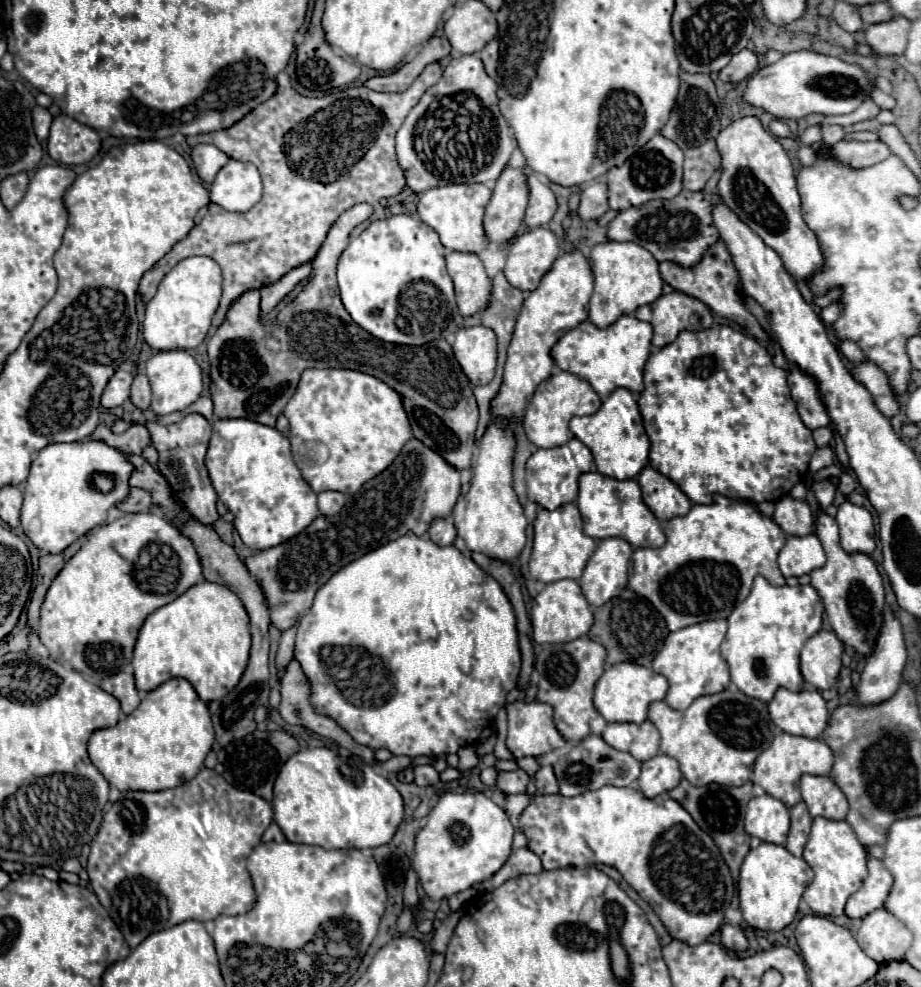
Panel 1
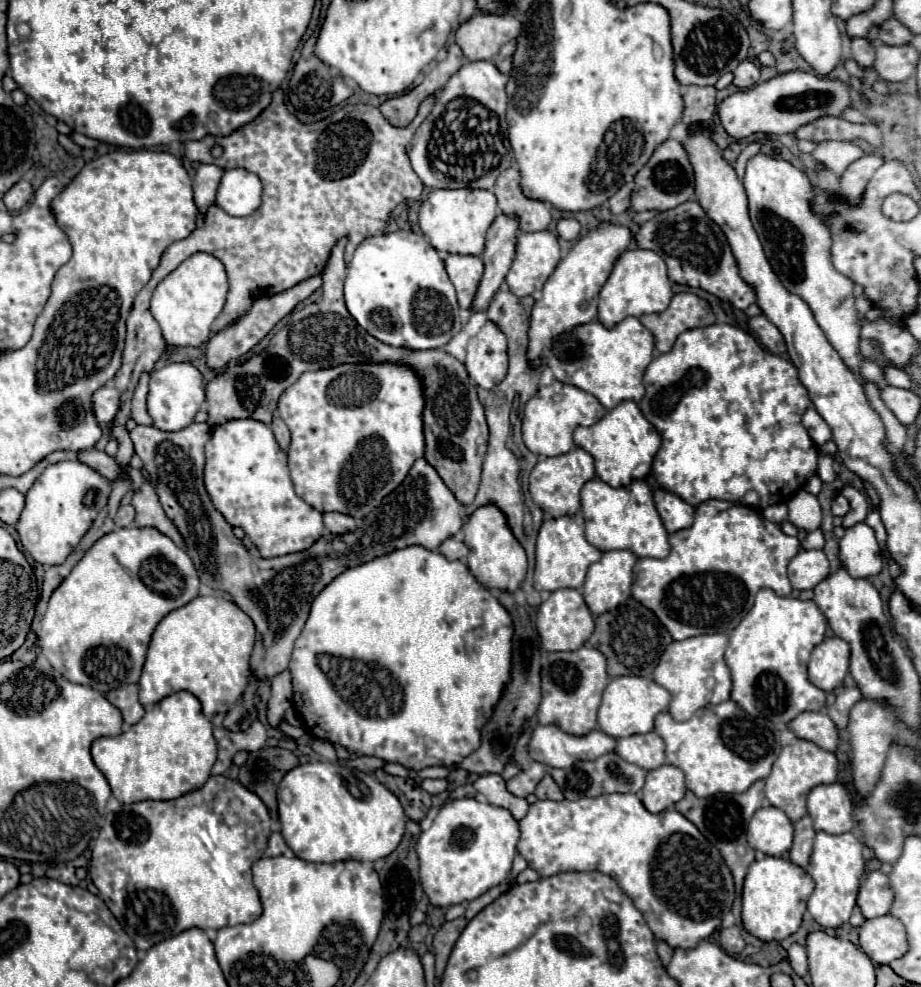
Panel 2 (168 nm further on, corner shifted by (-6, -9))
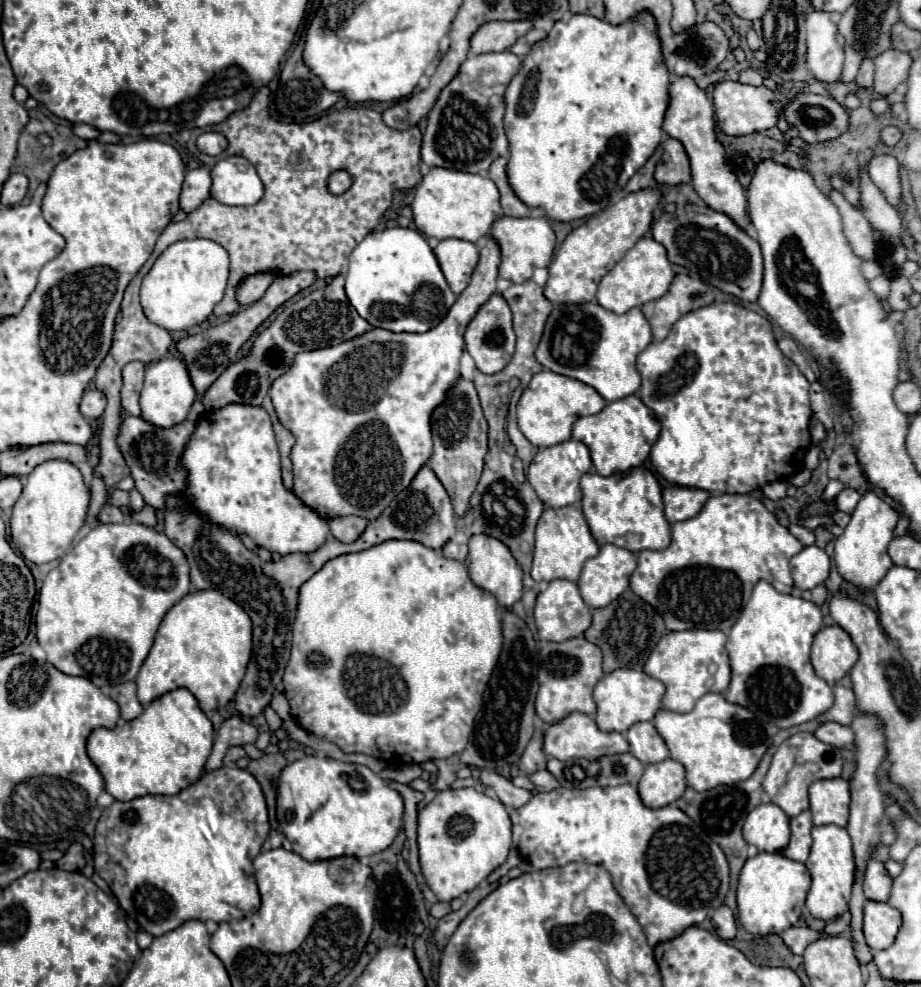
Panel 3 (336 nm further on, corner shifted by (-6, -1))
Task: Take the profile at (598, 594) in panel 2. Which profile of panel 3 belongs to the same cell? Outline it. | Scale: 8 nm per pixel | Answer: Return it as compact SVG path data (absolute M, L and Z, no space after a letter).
M613 544L601 546L599 556L585 562L577 582L585 604L591 608L603 608L611 604L627 590L635 566L637 558L633 552Z

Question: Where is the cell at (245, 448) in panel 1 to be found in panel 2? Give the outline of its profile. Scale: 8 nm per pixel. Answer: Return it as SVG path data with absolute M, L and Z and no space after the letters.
M231 420L227 424L221 424L219 428L213 428L205 456L205 488L215 508L223 512L225 520L231 526L241 526L245 530L263 558L301 552L303 548L309 548L315 540L319 540L319 536L323 534L323 514L295 494L287 466L287 452L279 448L269 426L257 420Z

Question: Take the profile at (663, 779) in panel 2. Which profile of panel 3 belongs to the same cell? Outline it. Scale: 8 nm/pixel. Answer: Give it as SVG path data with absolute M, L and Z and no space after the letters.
M677 760L649 764L639 780L639 796L647 808L673 804L685 792L685 768Z

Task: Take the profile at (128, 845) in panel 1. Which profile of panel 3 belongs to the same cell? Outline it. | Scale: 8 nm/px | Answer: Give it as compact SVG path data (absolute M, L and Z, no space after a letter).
M229 766L201 776L175 796L143 796L131 802L113 802L103 810L95 828L95 872L105 878L121 908L151 936L179 928L187 920L227 922L259 908L253 858L269 834L267 806L259 782L251 772Z

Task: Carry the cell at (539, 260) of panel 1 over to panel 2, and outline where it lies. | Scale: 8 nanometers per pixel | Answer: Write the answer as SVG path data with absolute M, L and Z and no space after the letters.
M547 230L531 234L521 232L517 236L517 254L505 282L515 296L531 296L543 288L559 260L561 248L557 236Z

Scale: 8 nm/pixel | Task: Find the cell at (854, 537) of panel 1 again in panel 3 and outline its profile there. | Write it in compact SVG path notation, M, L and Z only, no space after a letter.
M867 492L861 496L855 512L851 514L849 524L845 526L843 534L835 540L835 566L837 572L843 576L845 582L853 584L861 592L871 592L887 570L893 566L893 560L887 554L887 544L893 538L893 528L899 520L899 514L885 504L875 492Z

